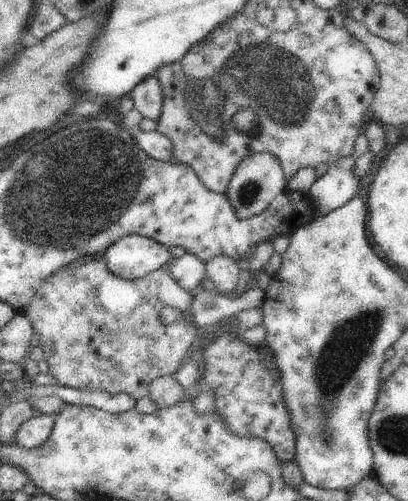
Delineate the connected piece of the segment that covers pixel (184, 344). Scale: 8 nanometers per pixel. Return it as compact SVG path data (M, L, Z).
M101 257L76 268L67 266L53 273L33 295L25 315L39 335L44 360L49 364L49 373L56 378L58 385L77 390L105 390L109 394L126 392L137 401L148 395L155 378L173 376L185 363L187 350L197 334L194 316L185 315L167 325L161 321L161 314L165 307L189 313L193 301L191 293L175 282L167 267L138 279L126 279L113 274L108 269L105 257Z

